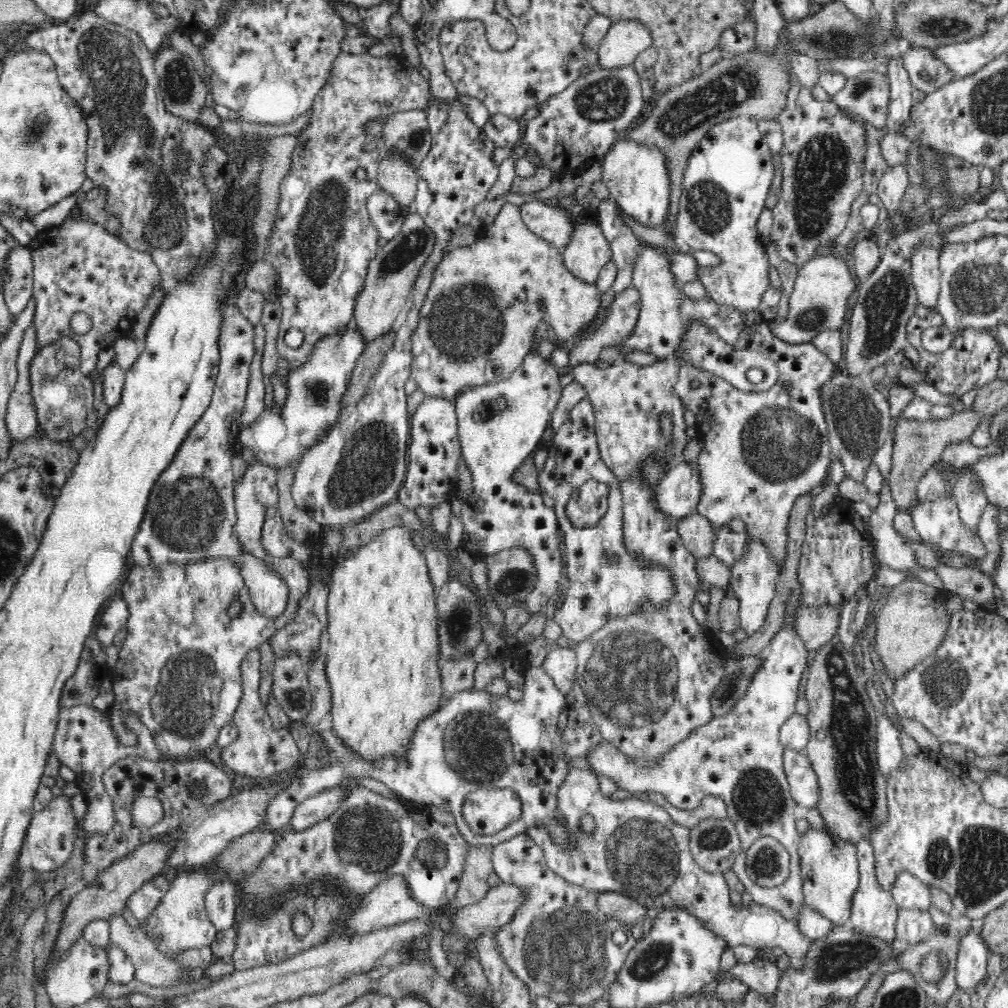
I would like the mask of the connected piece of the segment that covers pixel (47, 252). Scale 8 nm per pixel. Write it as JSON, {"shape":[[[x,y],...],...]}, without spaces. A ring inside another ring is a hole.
{"shape":[[[76,205],[59,225],[49,230],[38,232],[34,240],[26,246],[32,255],[33,294],[36,311],[33,325],[37,333],[37,349],[50,345],[66,336],[77,341],[81,350],[80,367],[85,376],[90,376],[96,368],[98,354],[102,350],[113,348],[112,342],[121,337],[128,337],[136,322],[137,314],[143,309],[151,294],[160,286],[161,278],[156,263],[146,253],[131,249],[120,238],[110,234],[104,227],[93,220],[81,218]],[[76,312],[85,312],[92,321],[92,328],[86,334],[73,332],[70,321]]]}

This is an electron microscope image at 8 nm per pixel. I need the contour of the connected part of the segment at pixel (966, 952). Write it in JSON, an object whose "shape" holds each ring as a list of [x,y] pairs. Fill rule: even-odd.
{"shape":[[[971,928],[968,934],[961,938],[958,946],[955,978],[960,990],[968,992],[970,988],[974,988],[985,977],[989,956],[989,948],[982,941],[982,934],[974,934]]]}

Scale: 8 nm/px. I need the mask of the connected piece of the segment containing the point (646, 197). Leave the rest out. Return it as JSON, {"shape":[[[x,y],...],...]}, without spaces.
{"shape":[[[622,137],[611,146],[601,162],[601,180],[612,197],[636,222],[644,226],[666,223],[670,206],[668,158],[657,145],[643,145],[632,138]]]}

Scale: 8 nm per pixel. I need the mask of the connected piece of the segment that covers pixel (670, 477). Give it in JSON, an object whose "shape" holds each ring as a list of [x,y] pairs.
{"shape":[[[675,462],[653,488],[652,506],[668,518],[679,520],[695,512],[699,499],[699,475],[690,463]]]}

